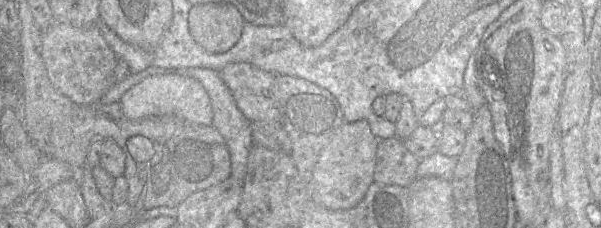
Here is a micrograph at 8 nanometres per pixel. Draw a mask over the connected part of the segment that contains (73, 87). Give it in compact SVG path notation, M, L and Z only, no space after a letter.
M54 21L42 35L41 55L48 77L55 90L78 105L89 105L99 102L114 85L113 73L119 57L107 44L98 24L89 28L76 28L65 23Z

